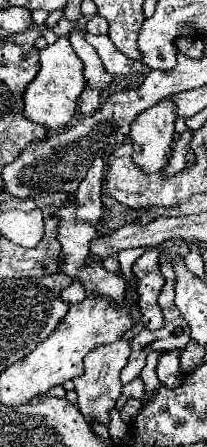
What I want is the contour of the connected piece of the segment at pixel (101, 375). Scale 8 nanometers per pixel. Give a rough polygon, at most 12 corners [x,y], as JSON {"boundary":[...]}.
{"boundary":[[126,336],[96,346],[74,378],[84,418],[108,424],[130,356]]}

